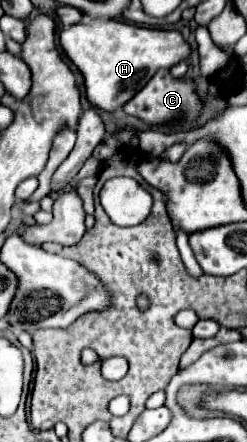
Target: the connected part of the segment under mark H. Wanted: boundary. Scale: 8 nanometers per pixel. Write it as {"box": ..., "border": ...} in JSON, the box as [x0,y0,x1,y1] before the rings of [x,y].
{"box":[60,20,190,112],"border":[[[88,20],[90,24],[66,26],[60,32],[60,46],[84,76],[86,98],[94,108],[114,112],[122,108],[158,68],[170,68],[186,60],[190,46],[176,30],[144,28],[120,20]]]}

